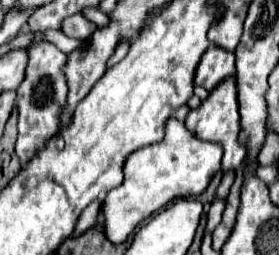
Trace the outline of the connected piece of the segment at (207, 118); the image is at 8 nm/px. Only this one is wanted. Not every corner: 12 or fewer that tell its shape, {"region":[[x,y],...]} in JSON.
{"region":[[235,78],[189,112],[185,126],[223,148],[221,170],[239,168]]}

